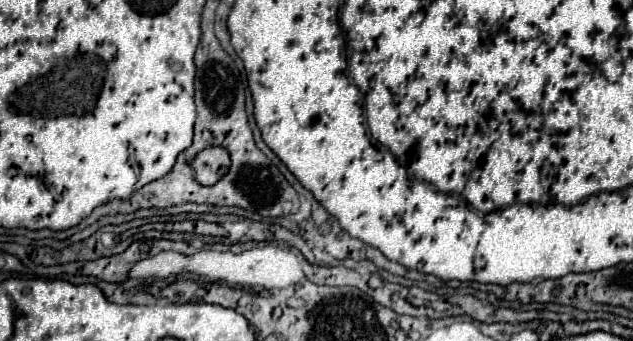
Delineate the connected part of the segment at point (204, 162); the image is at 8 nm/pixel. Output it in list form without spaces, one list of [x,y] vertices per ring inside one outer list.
[[[211,146],[201,150],[191,160],[191,168],[195,170],[195,180],[203,186],[215,184],[227,170],[229,170],[229,154],[219,146]]]

